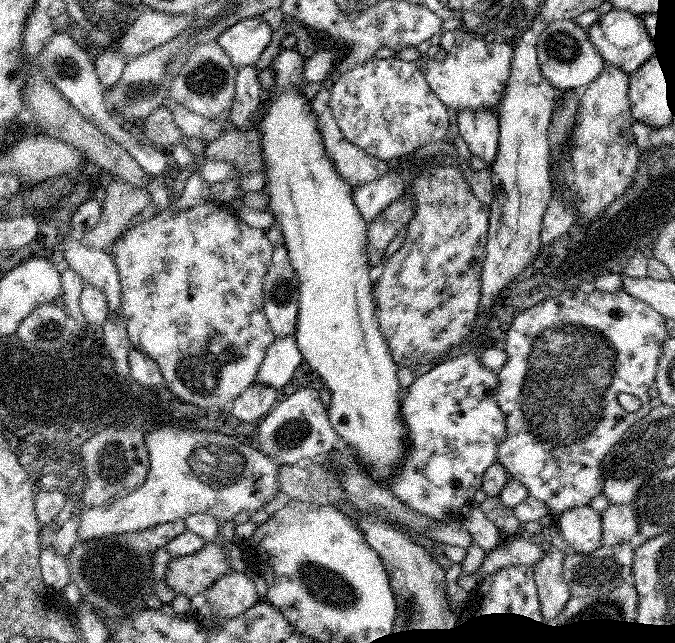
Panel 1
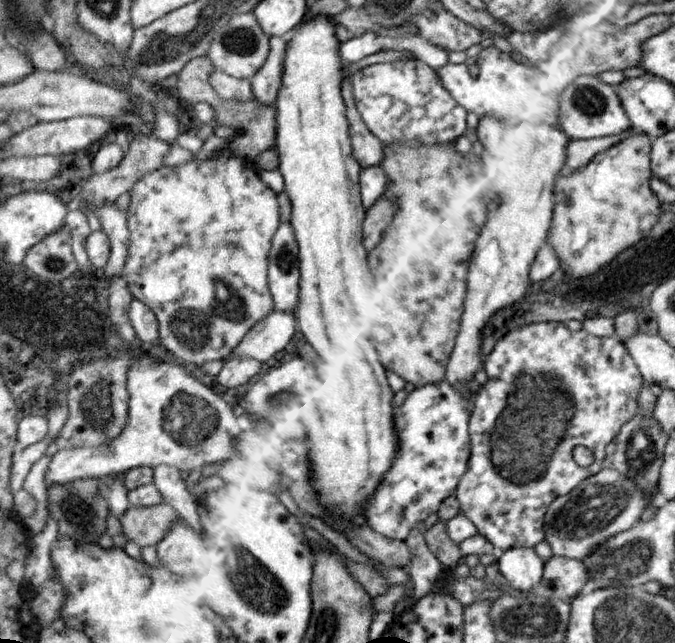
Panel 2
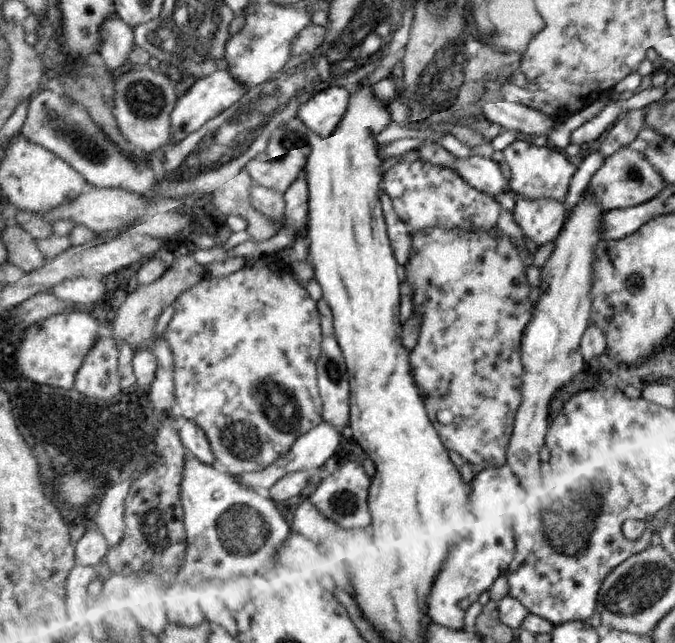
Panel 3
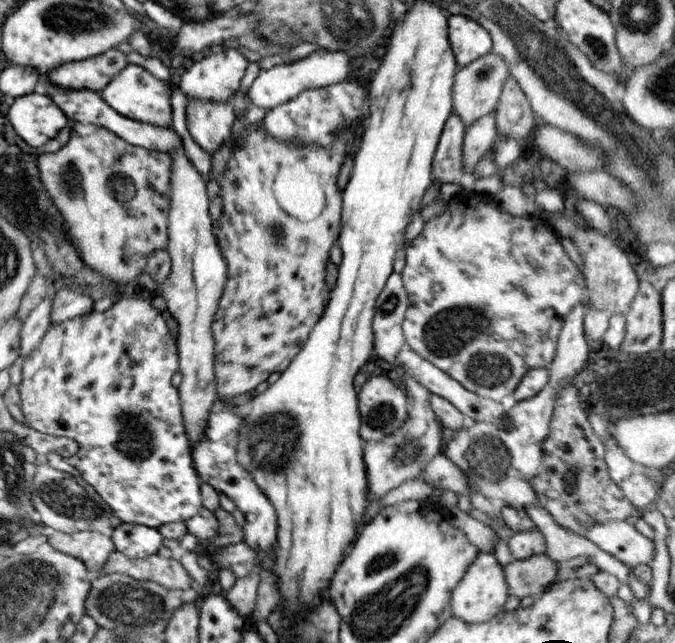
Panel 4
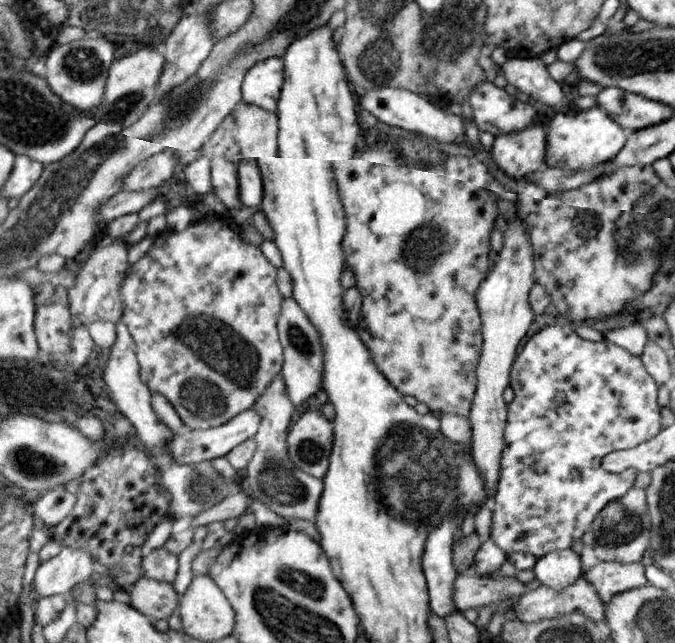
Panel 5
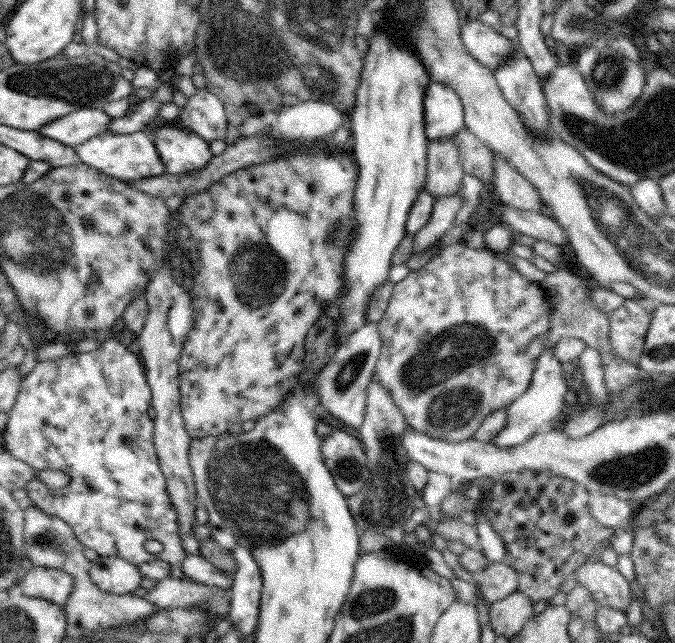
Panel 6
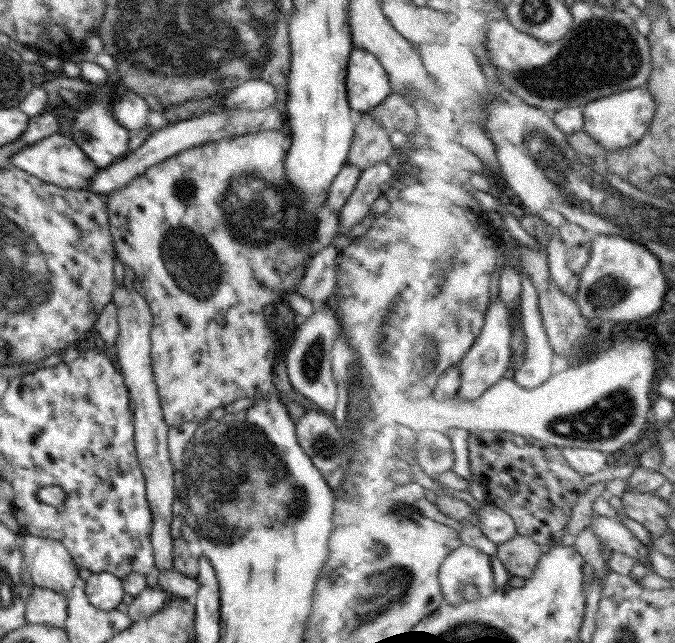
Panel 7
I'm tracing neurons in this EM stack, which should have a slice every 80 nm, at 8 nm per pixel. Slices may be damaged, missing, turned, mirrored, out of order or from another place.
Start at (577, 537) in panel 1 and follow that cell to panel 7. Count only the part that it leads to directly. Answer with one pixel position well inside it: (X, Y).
(106, 591)

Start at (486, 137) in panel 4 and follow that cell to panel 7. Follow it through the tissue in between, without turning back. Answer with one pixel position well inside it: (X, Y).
(355, 210)

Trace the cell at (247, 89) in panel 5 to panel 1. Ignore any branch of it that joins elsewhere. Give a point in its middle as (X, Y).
(245, 42)

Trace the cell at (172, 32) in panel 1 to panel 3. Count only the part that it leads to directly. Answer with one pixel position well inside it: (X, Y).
(217, 91)

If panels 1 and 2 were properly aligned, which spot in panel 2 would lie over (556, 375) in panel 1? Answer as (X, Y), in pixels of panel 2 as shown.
(521, 414)

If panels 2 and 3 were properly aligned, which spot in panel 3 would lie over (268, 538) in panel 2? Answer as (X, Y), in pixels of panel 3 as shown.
(322, 633)

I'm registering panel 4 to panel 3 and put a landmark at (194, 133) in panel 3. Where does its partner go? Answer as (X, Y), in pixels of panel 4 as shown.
(583, 56)

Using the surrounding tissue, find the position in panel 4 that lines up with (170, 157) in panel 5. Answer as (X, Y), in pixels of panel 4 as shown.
(531, 125)

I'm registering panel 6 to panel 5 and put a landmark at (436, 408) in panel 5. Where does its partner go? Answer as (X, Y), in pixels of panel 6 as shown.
(222, 434)

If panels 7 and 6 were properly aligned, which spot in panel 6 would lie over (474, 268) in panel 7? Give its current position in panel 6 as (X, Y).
(525, 334)

